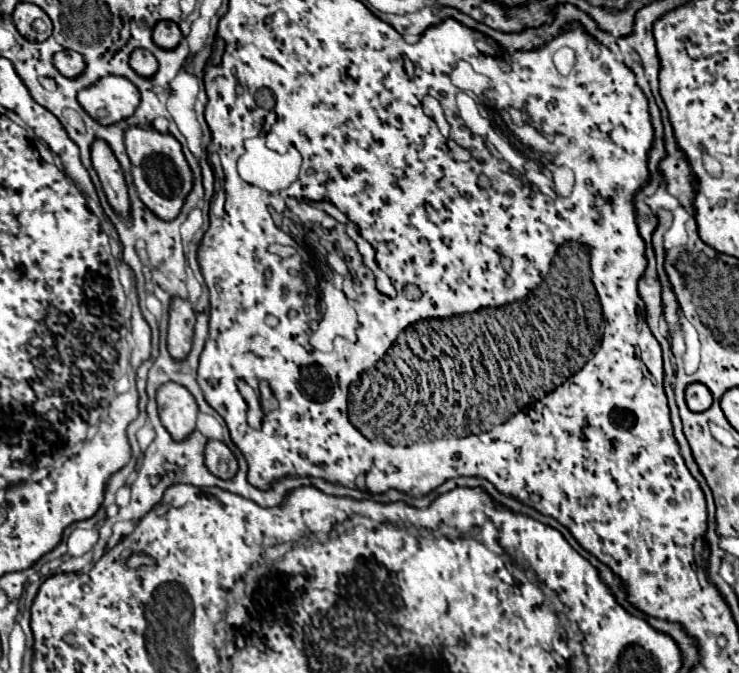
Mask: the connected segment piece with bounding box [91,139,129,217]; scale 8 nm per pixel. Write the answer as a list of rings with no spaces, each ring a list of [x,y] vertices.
[[[103,139],[93,141],[91,161],[101,179],[101,185],[105,189],[105,195],[107,195],[111,207],[119,215],[127,217],[129,215],[129,197],[127,197],[127,185],[123,179],[123,171],[121,171],[119,161],[115,159],[111,147]]]

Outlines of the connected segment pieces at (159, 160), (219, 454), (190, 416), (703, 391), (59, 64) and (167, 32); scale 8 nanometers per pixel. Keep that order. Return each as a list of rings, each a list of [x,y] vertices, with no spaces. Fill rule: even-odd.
[[[129,127],[125,147],[131,159],[131,173],[139,199],[161,219],[175,219],[193,185],[191,169],[183,157],[181,143],[171,133],[159,133],[151,127]]]
[[[209,441],[207,443],[207,447],[205,447],[205,465],[209,467],[211,473],[215,473],[221,479],[231,479],[237,473],[237,459],[223,441]],[[221,459],[225,459],[227,465],[229,465],[229,471],[223,473],[223,475],[217,471],[217,463]]]
[[[175,381],[161,385],[157,391],[157,405],[159,417],[165,429],[173,435],[173,439],[185,439],[185,435],[195,429],[199,407],[187,387]]]
[[[691,383],[685,391],[685,401],[687,401],[691,411],[701,413],[713,405],[713,395],[703,383]]]
[[[63,49],[63,51],[55,53],[53,63],[59,69],[59,73],[63,73],[65,77],[71,77],[71,79],[77,77],[85,69],[83,55],[77,53],[77,51],[69,51],[69,49]]]
[[[159,21],[155,27],[153,27],[153,41],[163,47],[163,49],[173,49],[177,47],[177,43],[181,41],[183,33],[179,29],[177,23],[173,21]]]

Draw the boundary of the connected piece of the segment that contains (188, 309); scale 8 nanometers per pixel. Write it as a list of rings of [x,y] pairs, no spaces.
[[[175,297],[169,309],[169,337],[167,347],[173,359],[185,359],[191,351],[195,325],[195,309],[187,299]]]

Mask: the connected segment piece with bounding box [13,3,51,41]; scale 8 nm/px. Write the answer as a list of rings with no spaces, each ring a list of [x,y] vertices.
[[[17,3],[15,13],[13,13],[13,23],[19,29],[19,33],[23,37],[31,37],[35,41],[45,41],[51,33],[37,33],[33,29],[35,19],[47,19],[47,13],[33,3]]]

